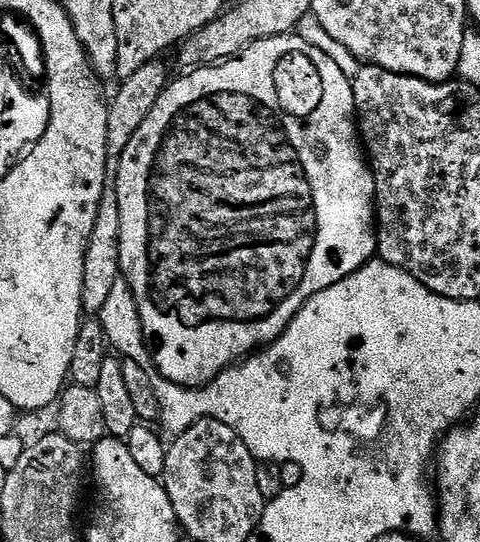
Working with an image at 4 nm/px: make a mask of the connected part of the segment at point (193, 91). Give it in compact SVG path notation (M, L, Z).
M290 34L260 40L246 48L240 56L235 56L231 60L226 60L208 68L199 68L190 71L188 74L181 75L185 76L179 77L178 80L176 77L170 83L165 93L159 98L159 102L155 102L155 110L151 110L151 114L147 116L147 122L143 122L143 126L139 126L139 130L133 135L131 142L127 142L127 146L120 149L119 156L121 156L121 161L118 164L116 161L115 164L115 176L117 172L115 195L119 202L119 218L121 219L121 274L129 284L129 288L132 289L134 296L143 298L143 300L145 296L143 328L146 333L150 332L157 339L157 368L166 376L166 381L169 384L179 384L182 388L203 388L206 384L213 381L224 368L238 363L242 358L258 351L262 346L272 344L289 327L289 323L297 317L301 307L311 297L323 290L327 290L331 286L335 286L339 282L343 282L350 274L359 271L360 268L374 259L377 250L377 233L375 231L377 187L375 186L373 169L367 163L367 156L359 139L359 125L355 119L357 107L353 97L353 81L351 77L343 74L343 70L339 70L339 66L335 66L335 62L331 62L331 58L327 58L327 54L323 54L323 50L311 46L301 36Z

